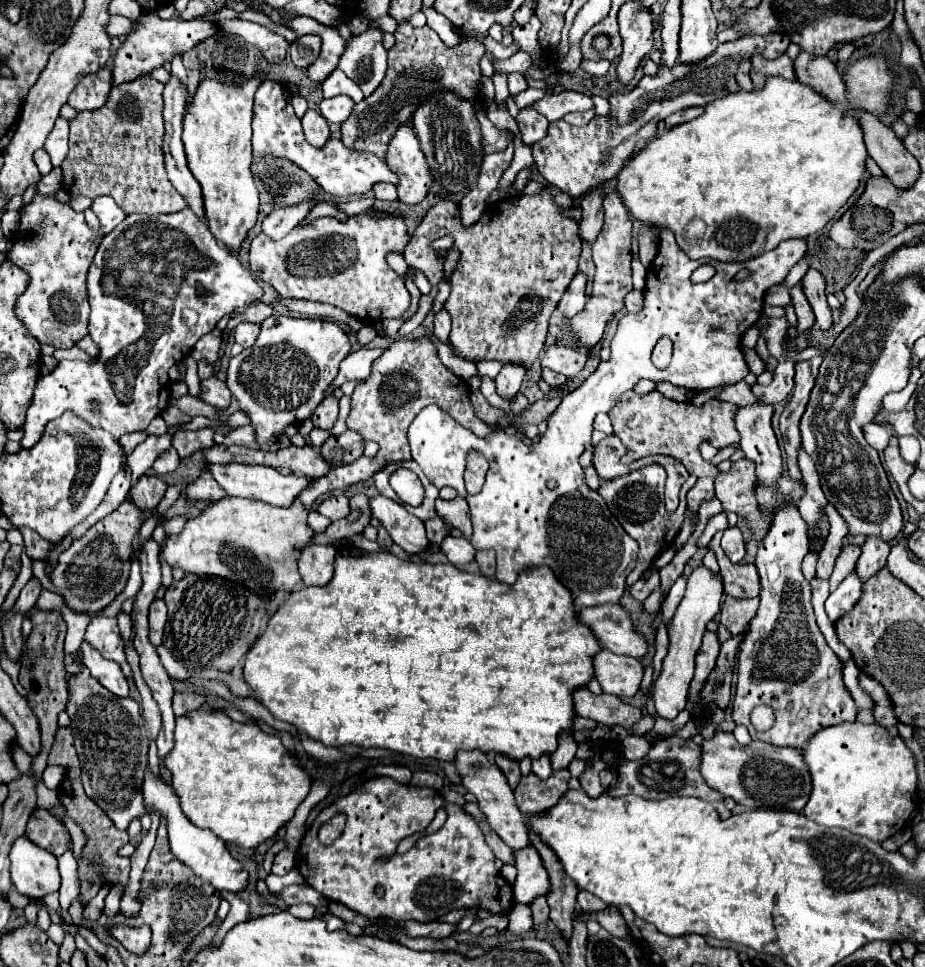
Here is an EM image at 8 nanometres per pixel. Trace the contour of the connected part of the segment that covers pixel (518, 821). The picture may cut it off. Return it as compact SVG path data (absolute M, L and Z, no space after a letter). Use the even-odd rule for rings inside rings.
M461 751L461 753L457 753L457 759L453 761L453 765L459 771L459 775L463 777L463 785L477 797L479 809L485 813L491 829L503 839L503 843L509 845L513 851L527 847L529 845L529 831L527 831L525 819L515 805L513 791L505 779L505 775L499 771L499 767L493 763L493 759L487 753Z

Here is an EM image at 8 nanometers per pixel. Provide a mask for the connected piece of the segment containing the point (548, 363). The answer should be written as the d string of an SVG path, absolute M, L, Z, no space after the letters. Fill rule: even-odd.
M551 345L543 351L541 365L565 375L567 379L573 379L585 367L587 357L589 355L583 353L583 351L577 351L577 349L571 349L571 347Z

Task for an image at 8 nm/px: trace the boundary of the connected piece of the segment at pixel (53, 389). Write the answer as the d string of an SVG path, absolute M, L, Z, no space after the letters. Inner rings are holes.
M189 207L169 215L129 215L117 229L105 235L87 275L91 303L89 335L101 351L93 363L61 361L55 371L39 379L33 401L27 409L27 421L23 427L25 433L19 441L21 449L37 445L45 425L51 419L61 417L65 409L71 409L87 423L109 431L117 441L125 433L145 431L151 419L157 417L169 403L169 367L181 363L199 337L213 331L221 317L231 315L263 297L261 285L249 275L235 255L225 251L227 249L215 241L207 225ZM197 283L209 289L211 295L199 297L195 291Z

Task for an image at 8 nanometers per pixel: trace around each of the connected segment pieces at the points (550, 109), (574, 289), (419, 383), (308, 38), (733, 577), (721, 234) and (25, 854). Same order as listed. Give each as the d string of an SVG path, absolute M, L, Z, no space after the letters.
M563 91L563 93L553 93L551 97L543 97L533 105L535 111L545 115L549 121L557 121L567 113L573 111L587 111L593 109L593 101L585 93L575 93L575 91Z
M577 271L573 281L569 283L569 289L559 301L559 309L565 313L567 319L571 319L585 307L585 285L587 285L587 275L583 271Z
M427 337L391 343L389 349L377 359L377 363L373 363L371 375L359 381L359 385L355 387L351 395L351 413L347 417L349 429L359 431L367 441L379 443L379 455L373 459L357 459L349 465L349 471L335 471L343 473L343 487L349 487L363 479L371 479L373 473L383 469L383 465L387 463L411 459L407 445L407 429L415 415L431 403L449 413L457 423L461 423L475 435L485 437L491 433L487 423L483 423L469 405L467 381L453 375L439 361L437 349Z
M303 35L295 43L291 43L291 47L289 47L291 61L295 63L295 67L305 69L309 63L313 63L317 59L319 47L321 47L319 35Z
M719 531L713 541L709 543L709 549L715 551L717 555L717 561L719 561L719 567L721 567L721 577L723 577L723 585L725 585L725 593L735 597L735 599L751 599L751 597L757 597L759 591L761 591L761 583L759 583L759 573L757 573L757 567L751 565L751 569L745 569L745 565L733 565L719 541L721 541L721 535L723 531Z
M867 53L859 59L855 59L845 71L843 71L843 83L845 83L845 101L829 101L825 95L817 93L813 87L809 85L801 85L797 81L787 81L783 77L767 77L765 79L765 87L763 89L755 89L755 91L739 91L739 93L729 93L727 97L721 97L713 103L709 103L705 107L705 113L699 115L697 119L683 123L679 127L669 129L667 133L663 133L661 137L655 137L647 143L647 147L643 151L639 151L633 159L627 161L627 165L619 171L617 177L617 191L625 203L625 207L643 223L647 225L657 225L657 229L665 229L669 227L674 233L679 247L691 257L691 259L715 259L715 261L723 261L723 263L733 263L733 261L747 261L753 259L765 251L775 249L781 241L787 239L799 239L799 237L811 237L815 233L819 233L833 217L835 213L849 201L849 197L857 191L857 187L861 185L863 173L867 171L865 161L869 157L865 143L863 143L863 131L859 125L859 111L867 111L875 117L881 117L883 113L889 111L889 107L893 105L893 89L897 83L897 73L891 71L887 57L881 53Z
M19 837L9 853L11 881L21 895L31 899L43 899L49 893L59 891L61 877L57 869L57 857L53 853L33 845L27 837Z

